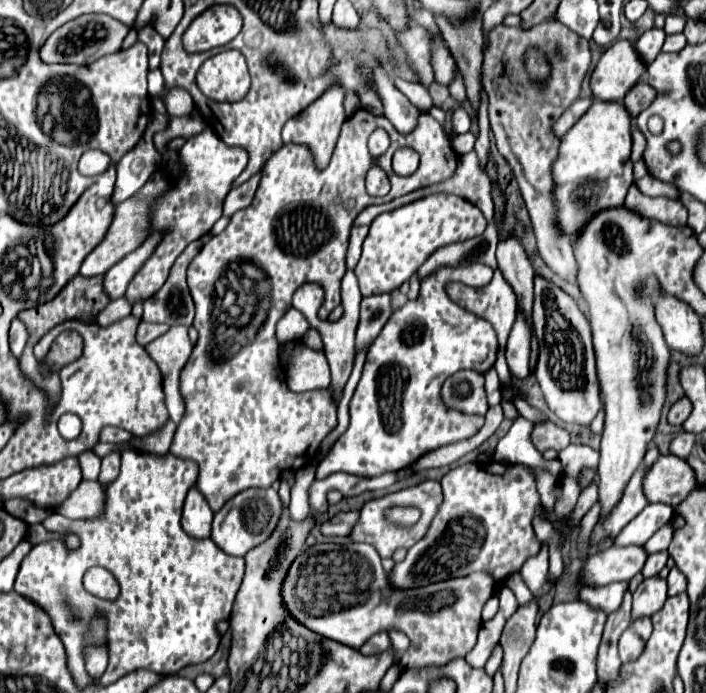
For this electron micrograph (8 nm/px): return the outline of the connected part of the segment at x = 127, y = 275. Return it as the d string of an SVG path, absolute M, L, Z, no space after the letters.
M150 236L142 246L138 246L134 252L130 252L128 256L124 256L118 264L114 264L104 274L104 290L110 296L110 300L116 300L116 298L124 296L126 286L130 284L132 276L148 260L148 254L154 252L156 244L158 244L158 236Z

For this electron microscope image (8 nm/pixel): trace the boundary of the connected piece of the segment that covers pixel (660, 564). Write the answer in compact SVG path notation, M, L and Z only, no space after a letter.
M660 552L660 554L652 554L648 560L646 560L646 564L644 564L644 568L642 568L642 574L644 574L644 578L650 578L650 576L656 576L664 566L666 566L666 560L668 560L668 554L666 552Z

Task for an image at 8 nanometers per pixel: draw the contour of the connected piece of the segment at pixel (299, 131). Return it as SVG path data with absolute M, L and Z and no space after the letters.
M334 86L334 88L326 90L306 110L302 110L298 116L294 116L292 120L288 120L286 126L284 126L284 130L282 130L282 140L284 142L296 142L296 144L304 144L304 146L310 148L318 170L324 170L324 166L328 166L328 162L332 158L332 150L336 148L336 140L338 140L340 128L342 128L342 124L346 120L342 102L344 102L344 90L340 86Z

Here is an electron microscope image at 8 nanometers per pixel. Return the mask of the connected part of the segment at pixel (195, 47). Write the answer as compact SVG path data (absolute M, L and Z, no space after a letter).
M216 4L198 16L184 34L188 52L204 52L226 45L242 29L243 20L236 8Z

